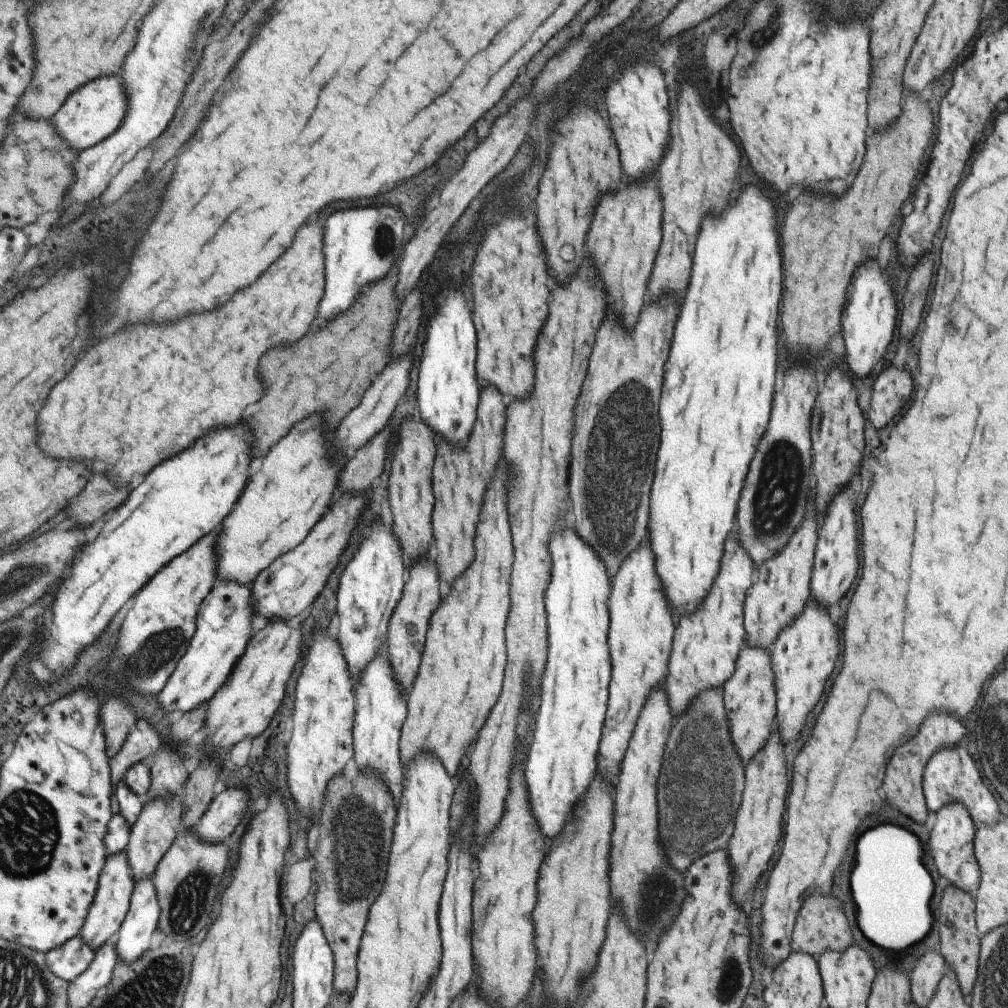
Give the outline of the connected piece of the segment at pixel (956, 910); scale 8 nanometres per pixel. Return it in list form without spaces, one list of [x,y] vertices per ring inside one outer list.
[[[947,886],[941,893],[939,918],[933,923],[933,928],[938,931],[940,938],[940,955],[949,968],[955,972],[955,978],[963,996],[971,992],[975,970],[977,970],[977,952],[980,949],[980,937],[975,932],[974,900],[962,890]]]

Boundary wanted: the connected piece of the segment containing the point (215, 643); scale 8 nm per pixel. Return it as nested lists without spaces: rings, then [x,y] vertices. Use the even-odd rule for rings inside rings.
[[[221,580],[203,598],[197,612],[197,628],[187,646],[183,658],[177,661],[163,688],[156,694],[165,712],[180,709],[190,711],[198,704],[208,701],[215,691],[227,680],[231,668],[243,654],[251,632],[251,584],[237,584],[233,580]]]

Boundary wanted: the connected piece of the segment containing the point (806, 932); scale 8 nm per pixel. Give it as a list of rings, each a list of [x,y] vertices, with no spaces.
[[[811,896],[798,910],[796,921],[790,936],[790,949],[793,953],[807,953],[817,958],[823,951],[831,950],[841,953],[852,944],[851,930],[842,912],[842,907],[833,898]]]

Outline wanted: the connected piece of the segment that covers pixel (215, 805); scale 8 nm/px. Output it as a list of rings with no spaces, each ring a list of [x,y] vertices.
[[[227,787],[212,798],[193,832],[208,843],[226,842],[247,810],[249,796],[243,788]]]

